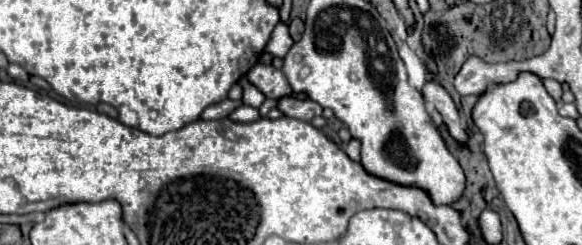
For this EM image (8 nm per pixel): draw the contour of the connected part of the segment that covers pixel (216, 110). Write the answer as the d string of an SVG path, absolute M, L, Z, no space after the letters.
M224 99L220 103L214 103L210 107L204 109L204 113L200 115L202 119L224 119L228 117L236 107L240 107L242 101L232 101L232 99Z

